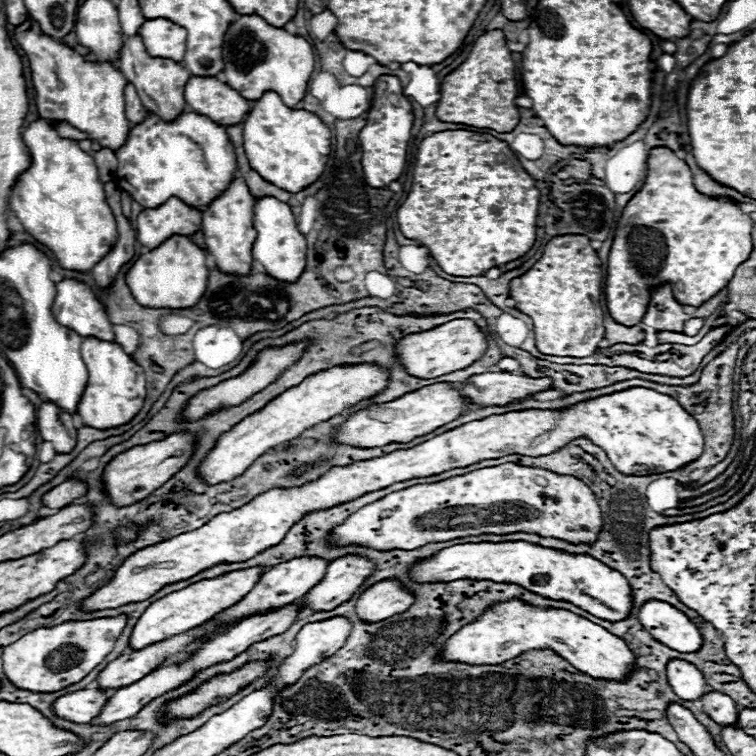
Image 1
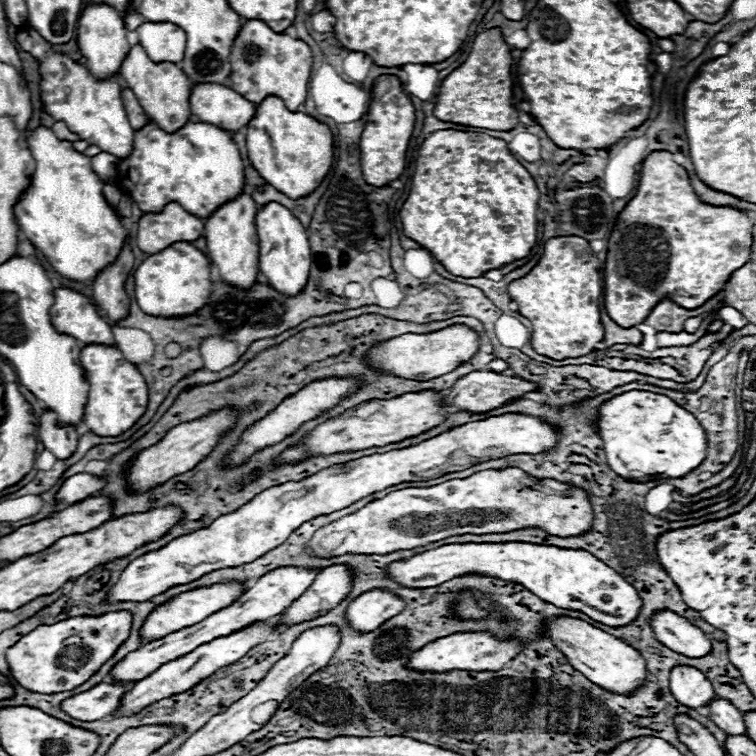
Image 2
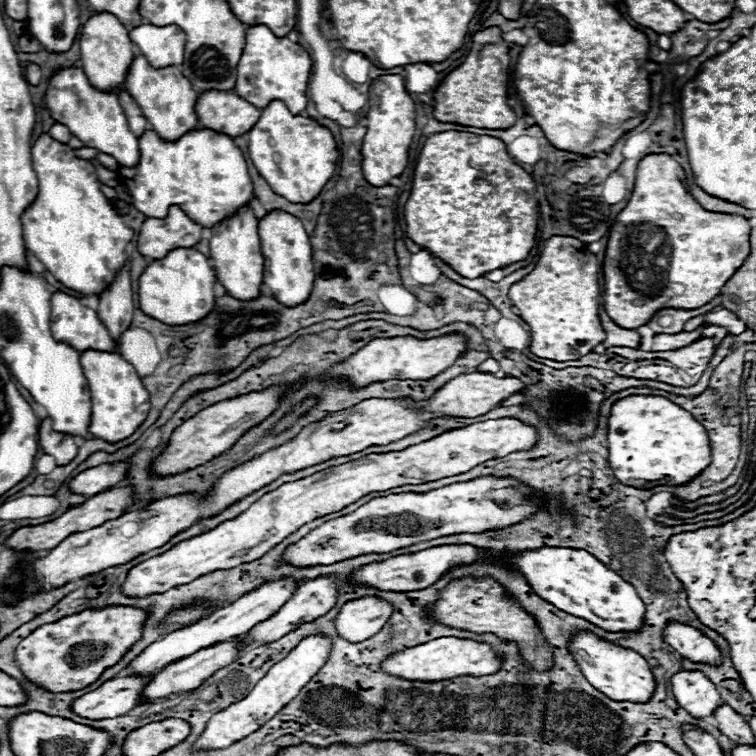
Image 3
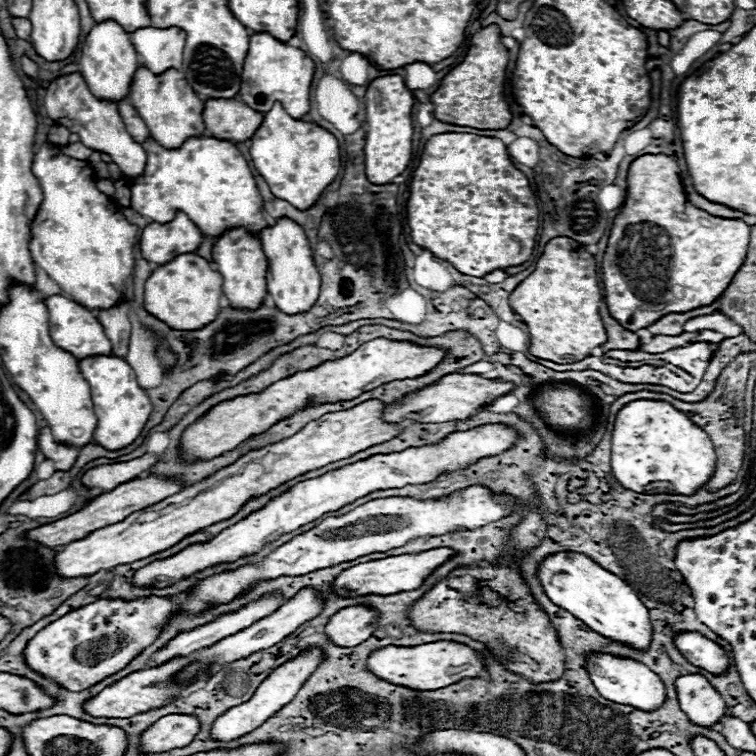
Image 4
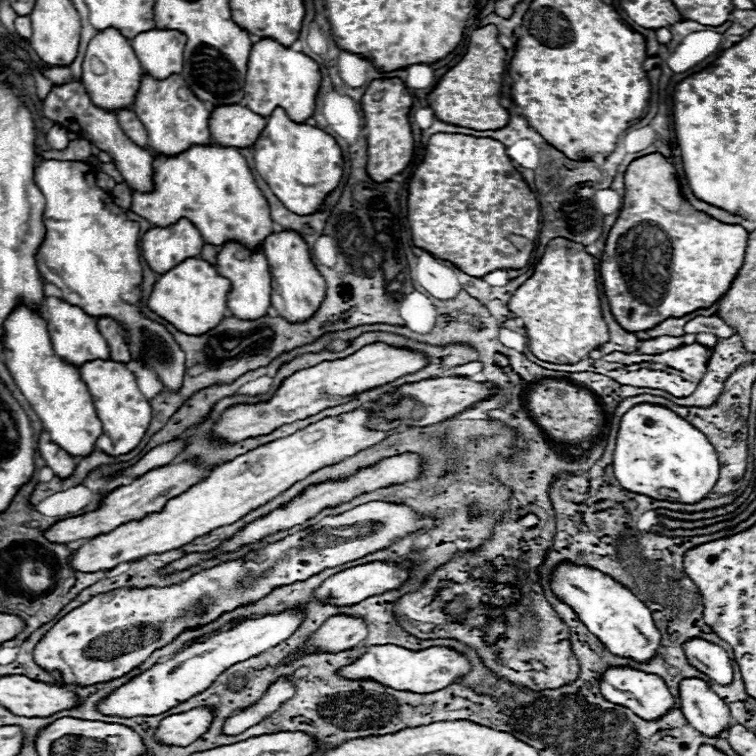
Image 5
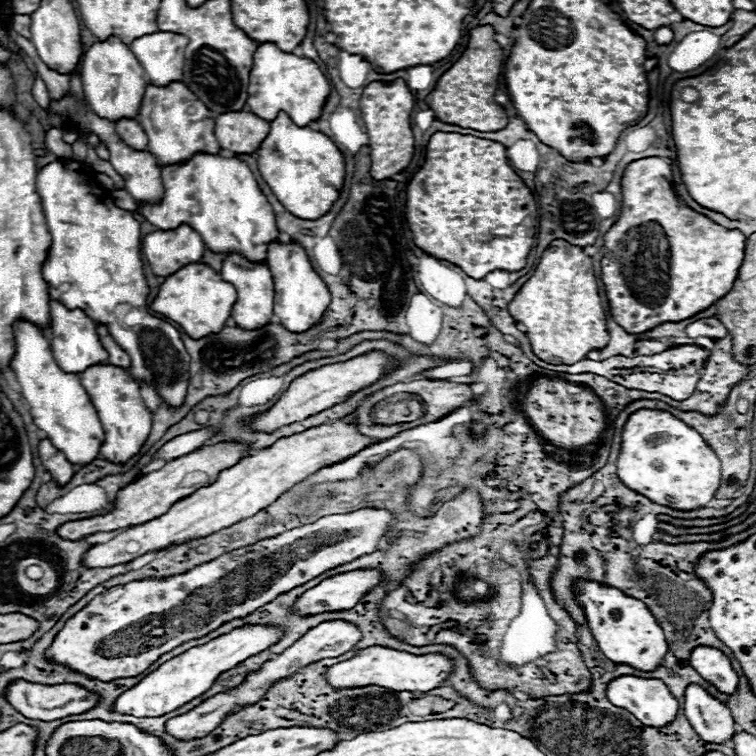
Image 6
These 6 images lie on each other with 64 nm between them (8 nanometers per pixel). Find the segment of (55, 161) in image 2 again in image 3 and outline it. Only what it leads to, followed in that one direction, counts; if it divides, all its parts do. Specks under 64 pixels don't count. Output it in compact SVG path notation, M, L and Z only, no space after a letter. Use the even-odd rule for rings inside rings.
M42 134L32 146L32 160L34 160L36 176L38 176L38 198L22 214L26 246L36 254L36 258L46 266L46 270L66 288L82 294L84 298L92 294L100 296L104 288L116 278L120 268L128 262L126 246L132 240L134 230L124 224L114 202L102 194L100 180L90 160L76 158L68 144L60 144L48 134Z

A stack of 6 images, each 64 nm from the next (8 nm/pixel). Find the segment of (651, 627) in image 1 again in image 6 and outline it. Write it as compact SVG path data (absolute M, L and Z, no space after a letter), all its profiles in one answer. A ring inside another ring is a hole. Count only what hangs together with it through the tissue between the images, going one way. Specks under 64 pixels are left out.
M700 646L692 652L692 668L722 694L734 694L740 676L734 672L728 656L716 648Z

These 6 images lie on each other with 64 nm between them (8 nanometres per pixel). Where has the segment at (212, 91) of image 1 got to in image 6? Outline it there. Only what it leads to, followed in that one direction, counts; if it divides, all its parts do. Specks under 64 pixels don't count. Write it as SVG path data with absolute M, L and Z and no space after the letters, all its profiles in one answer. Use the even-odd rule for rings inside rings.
M228 112L216 118L216 138L232 154L252 154L270 132L270 124L250 112Z

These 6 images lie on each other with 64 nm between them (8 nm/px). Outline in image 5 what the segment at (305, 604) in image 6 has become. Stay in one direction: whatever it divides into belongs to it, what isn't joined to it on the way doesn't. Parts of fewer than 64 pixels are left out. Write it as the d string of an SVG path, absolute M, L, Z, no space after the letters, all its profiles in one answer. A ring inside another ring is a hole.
M370 562L370 564L362 564L362 566L354 566L348 568L344 572L338 572L334 576L330 576L328 580L324 580L316 590L314 590L314 598L322 604L334 604L334 606L352 606L358 604L360 600L374 596L376 592L386 592L386 590L394 590L400 588L400 584L408 578L408 572L404 570L404 566L396 566L392 562Z

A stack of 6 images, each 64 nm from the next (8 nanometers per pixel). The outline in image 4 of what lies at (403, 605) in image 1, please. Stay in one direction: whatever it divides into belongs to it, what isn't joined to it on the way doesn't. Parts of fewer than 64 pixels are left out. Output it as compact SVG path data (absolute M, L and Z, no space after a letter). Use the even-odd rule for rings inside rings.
M352 606L336 612L324 626L324 634L336 646L350 648L368 640L374 628L376 628L376 614L370 608Z

